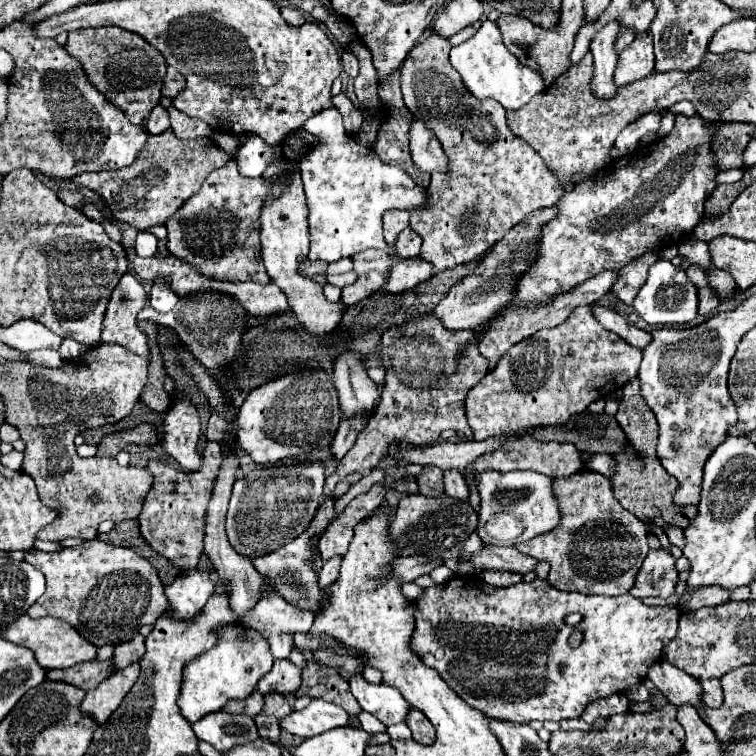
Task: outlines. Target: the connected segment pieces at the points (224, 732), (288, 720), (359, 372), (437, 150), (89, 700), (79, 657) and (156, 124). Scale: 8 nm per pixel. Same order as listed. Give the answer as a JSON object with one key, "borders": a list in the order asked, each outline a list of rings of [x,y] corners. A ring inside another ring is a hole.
{"borders":[[[[223,711],[201,717],[193,725],[193,731],[201,741],[211,743],[219,753],[229,753],[233,747],[251,743],[257,737],[257,727],[251,717],[231,715]]],[[[313,699],[305,709],[293,711],[281,721],[281,729],[305,739],[343,725],[349,725],[349,715],[339,705],[323,699]]],[[[343,353],[343,357],[335,357],[331,377],[339,393],[343,419],[359,419],[375,409],[379,389],[367,375],[367,367],[359,353]]],[[[413,121],[411,125],[411,157],[421,171],[447,173],[447,155],[423,121]]],[[[139,663],[121,669],[107,681],[101,681],[95,689],[87,691],[87,697],[81,703],[83,713],[95,717],[97,723],[105,723],[111,717],[111,713],[119,707],[123,697],[131,691],[137,679],[139,679]]],[[[23,615],[3,631],[3,637],[17,645],[31,649],[35,653],[37,663],[47,669],[67,669],[71,665],[97,659],[97,647],[91,645],[89,641],[83,641],[83,637],[79,637],[79,633],[75,633],[75,627],[67,625],[67,621],[63,621],[63,619],[53,619],[53,617],[31,619],[31,617]]],[[[157,105],[153,111],[151,111],[151,117],[147,123],[143,123],[143,127],[147,129],[147,133],[151,135],[159,135],[163,131],[167,131],[171,127],[171,121],[169,121],[169,115],[167,115],[167,109],[163,109],[161,105]]]]}

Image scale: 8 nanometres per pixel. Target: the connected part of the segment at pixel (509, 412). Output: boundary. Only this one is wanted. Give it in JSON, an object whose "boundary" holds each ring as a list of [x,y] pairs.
{"boundary":[[[573,309],[563,325],[543,329],[535,337],[513,345],[507,357],[501,357],[499,365],[467,393],[465,411],[473,437],[485,441],[503,433],[525,433],[535,427],[565,423],[571,415],[585,411],[593,401],[637,377],[639,363],[641,349],[603,329],[591,309]]]}

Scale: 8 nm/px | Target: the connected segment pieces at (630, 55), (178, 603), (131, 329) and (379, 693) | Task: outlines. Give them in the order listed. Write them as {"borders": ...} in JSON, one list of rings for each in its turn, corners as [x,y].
{"borders":[[[[649,31],[637,35],[635,41],[619,53],[619,65],[615,67],[615,85],[629,85],[653,73],[653,37]]],[[[207,571],[181,573],[169,587],[165,587],[165,595],[175,613],[175,619],[193,619],[213,591],[215,587]]],[[[125,273],[121,277],[121,281],[117,283],[117,287],[113,289],[111,293],[111,299],[109,299],[109,305],[107,305],[107,311],[105,311],[105,319],[103,319],[103,333],[101,333],[101,341],[103,343],[117,343],[121,345],[123,349],[127,349],[129,353],[135,353],[135,355],[141,355],[141,357],[149,357],[151,349],[149,349],[149,339],[147,335],[137,327],[137,315],[139,311],[147,305],[147,293],[145,293],[145,287],[143,283],[131,275],[131,273]]],[[[361,675],[351,677],[349,685],[361,709],[375,715],[383,725],[389,727],[389,725],[397,725],[405,721],[411,707],[407,705],[403,695],[395,687],[389,687],[385,683],[371,685]]]]}

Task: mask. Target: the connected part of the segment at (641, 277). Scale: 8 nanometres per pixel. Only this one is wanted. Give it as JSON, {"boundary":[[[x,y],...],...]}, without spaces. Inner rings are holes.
{"boundary":[[[645,253],[643,257],[631,261],[629,265],[625,265],[619,271],[619,281],[613,285],[613,295],[619,297],[623,303],[631,305],[633,299],[637,297],[639,287],[645,283],[647,277],[647,269],[651,267],[651,263],[655,263],[659,257],[657,253]]]}

